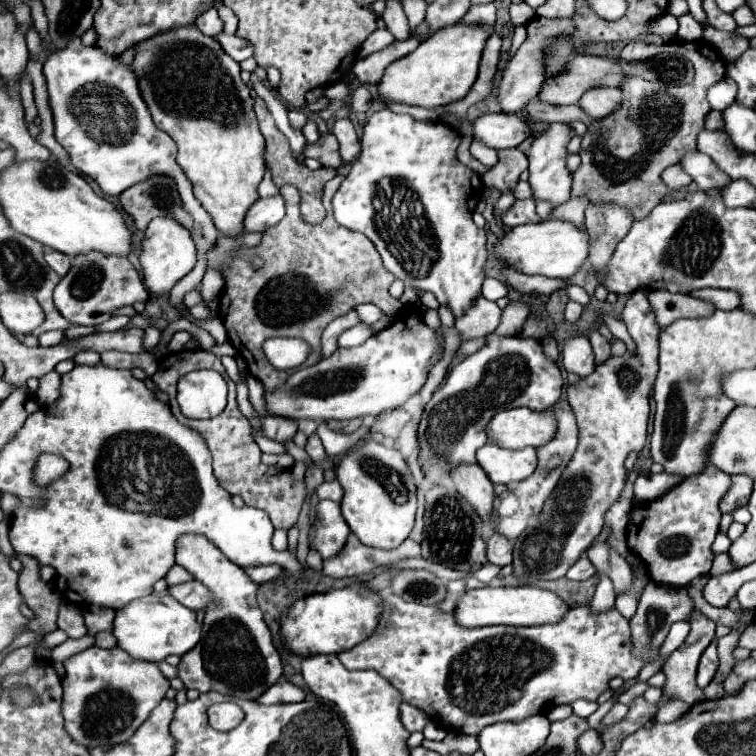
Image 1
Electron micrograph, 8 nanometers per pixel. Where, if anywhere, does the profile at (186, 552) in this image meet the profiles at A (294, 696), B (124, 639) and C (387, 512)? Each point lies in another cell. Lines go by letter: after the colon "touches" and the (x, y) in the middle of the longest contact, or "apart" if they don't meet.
A: touches (268, 688)
B: touches (196, 643)
C: apart

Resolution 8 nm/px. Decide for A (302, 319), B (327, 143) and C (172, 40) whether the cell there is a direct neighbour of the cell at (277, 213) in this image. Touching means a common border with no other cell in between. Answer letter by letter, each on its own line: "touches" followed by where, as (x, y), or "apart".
A: touches (283, 216)
B: apart
C: touches (246, 211)

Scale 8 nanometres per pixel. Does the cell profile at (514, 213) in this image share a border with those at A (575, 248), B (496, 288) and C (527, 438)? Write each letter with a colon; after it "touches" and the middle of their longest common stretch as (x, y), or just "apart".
A: touches (527, 223)
B: apart
C: apart

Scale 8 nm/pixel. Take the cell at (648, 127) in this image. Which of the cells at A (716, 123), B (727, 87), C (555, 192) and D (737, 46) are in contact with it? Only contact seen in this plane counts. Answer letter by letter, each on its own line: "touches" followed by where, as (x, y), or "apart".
A: touches (705, 119)
B: touches (708, 89)
C: touches (571, 185)
D: touches (716, 50)

